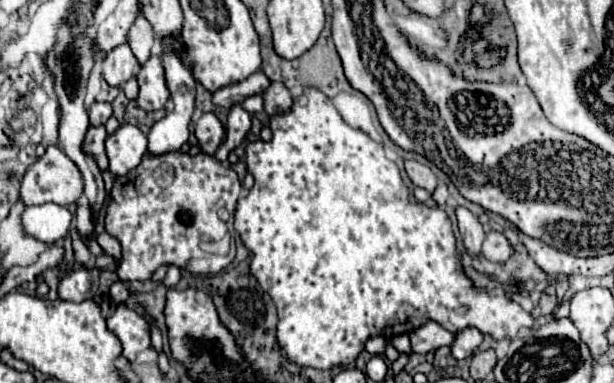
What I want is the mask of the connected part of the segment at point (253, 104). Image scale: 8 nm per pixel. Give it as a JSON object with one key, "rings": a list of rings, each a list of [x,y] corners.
{"rings":[[[250,96],[250,98],[244,100],[242,108],[244,108],[246,112],[250,112],[250,114],[258,114],[258,112],[264,110],[264,98],[262,98],[262,96]]]}

